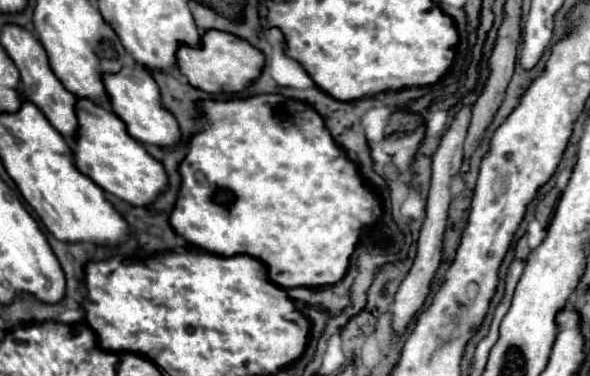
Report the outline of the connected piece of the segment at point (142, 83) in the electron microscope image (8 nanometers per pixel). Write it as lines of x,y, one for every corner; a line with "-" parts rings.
124,66
118,74
106,74
104,86
110,96
112,110
124,120
128,134
134,140
140,140
140,142
152,144
152,146
160,146
160,148
174,148
182,140
182,132
178,128
176,118
162,106
160,88
144,68
130,70

